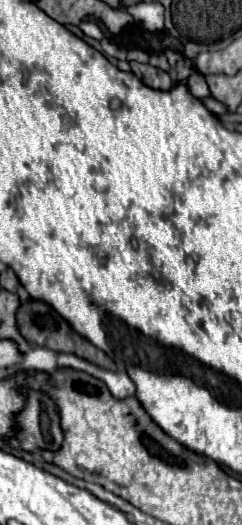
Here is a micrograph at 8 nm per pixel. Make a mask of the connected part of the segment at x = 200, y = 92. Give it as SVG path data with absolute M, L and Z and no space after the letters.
M192 73L192 75L188 77L188 89L190 89L190 93L192 93L194 97L198 97L198 99L210 97L208 85L206 85L206 81L204 81L204 77L202 77L200 73Z

